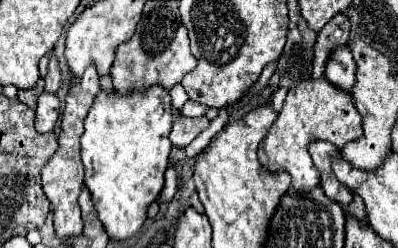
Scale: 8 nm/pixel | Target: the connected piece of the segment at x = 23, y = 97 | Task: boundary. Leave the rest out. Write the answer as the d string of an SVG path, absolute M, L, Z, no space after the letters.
M39 79L39 83L33 87L33 89L25 89L25 91L19 91L17 93L17 99L21 103L25 103L27 107L35 109L37 107L37 97L43 93L43 79Z

